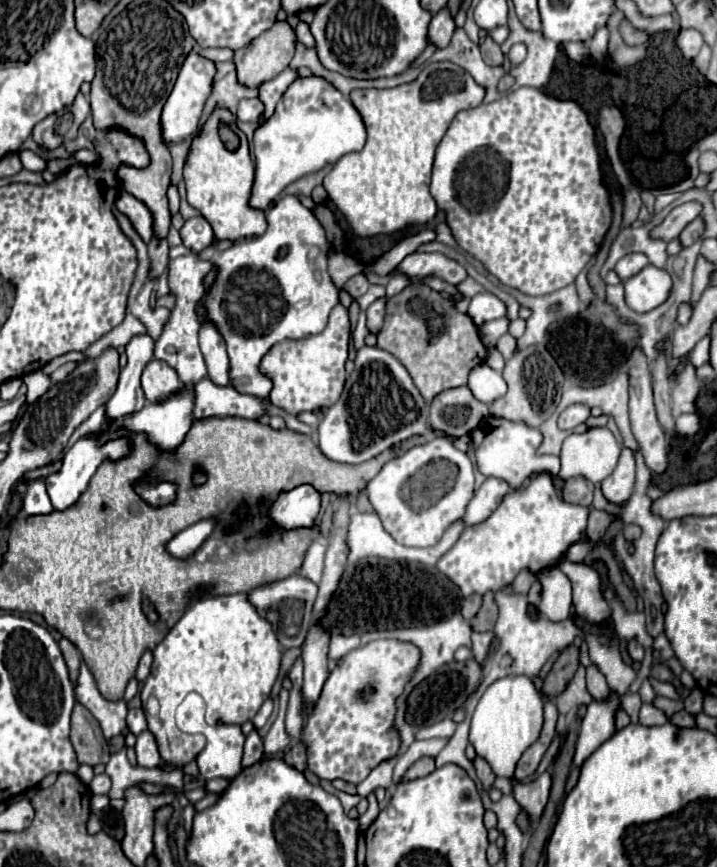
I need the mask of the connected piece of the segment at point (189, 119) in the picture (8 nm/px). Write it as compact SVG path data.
M196 49L186 57L178 73L176 85L162 111L162 137L166 143L178 143L198 129L202 109L210 97L210 85L214 85L214 69L216 69L216 63L202 57Z

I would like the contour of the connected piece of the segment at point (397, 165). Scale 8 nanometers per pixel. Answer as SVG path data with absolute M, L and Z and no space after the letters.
M438 61L426 65L418 79L414 79L412 83L404 83L392 89L356 89L350 93L350 99L364 119L368 141L362 151L344 155L324 177L328 199L344 213L348 223L354 227L354 233L360 237L390 235L410 225L428 223L438 211L428 191L434 151L454 115L462 109L472 109L482 103L484 89L460 65L454 65L452 61Z

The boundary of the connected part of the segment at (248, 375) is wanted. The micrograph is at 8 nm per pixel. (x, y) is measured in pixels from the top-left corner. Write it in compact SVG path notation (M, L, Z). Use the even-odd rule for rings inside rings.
M284 195L282 199L278 199L274 209L266 211L266 219L268 229L264 235L250 241L238 241L214 259L218 277L198 305L200 321L214 321L226 341L232 387L240 393L256 397L268 397L272 387L270 379L266 379L258 371L260 359L266 355L266 351L282 339L302 339L306 335L320 333L326 327L330 311L338 305L338 289L326 269L330 245L324 227L314 217L314 213L306 209L298 197Z

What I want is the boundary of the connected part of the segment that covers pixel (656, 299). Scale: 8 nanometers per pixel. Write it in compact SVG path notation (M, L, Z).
M646 265L638 275L624 281L626 305L636 313L646 313L666 301L672 279L664 269Z

